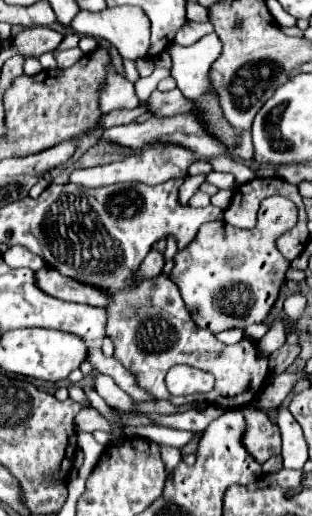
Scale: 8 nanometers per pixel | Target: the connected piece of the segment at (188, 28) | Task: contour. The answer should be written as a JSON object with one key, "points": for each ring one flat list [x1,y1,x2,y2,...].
{"points":[[187,20,176,34,173,42,182,46,189,46,212,32,214,32,214,27,210,22,197,23]]}

